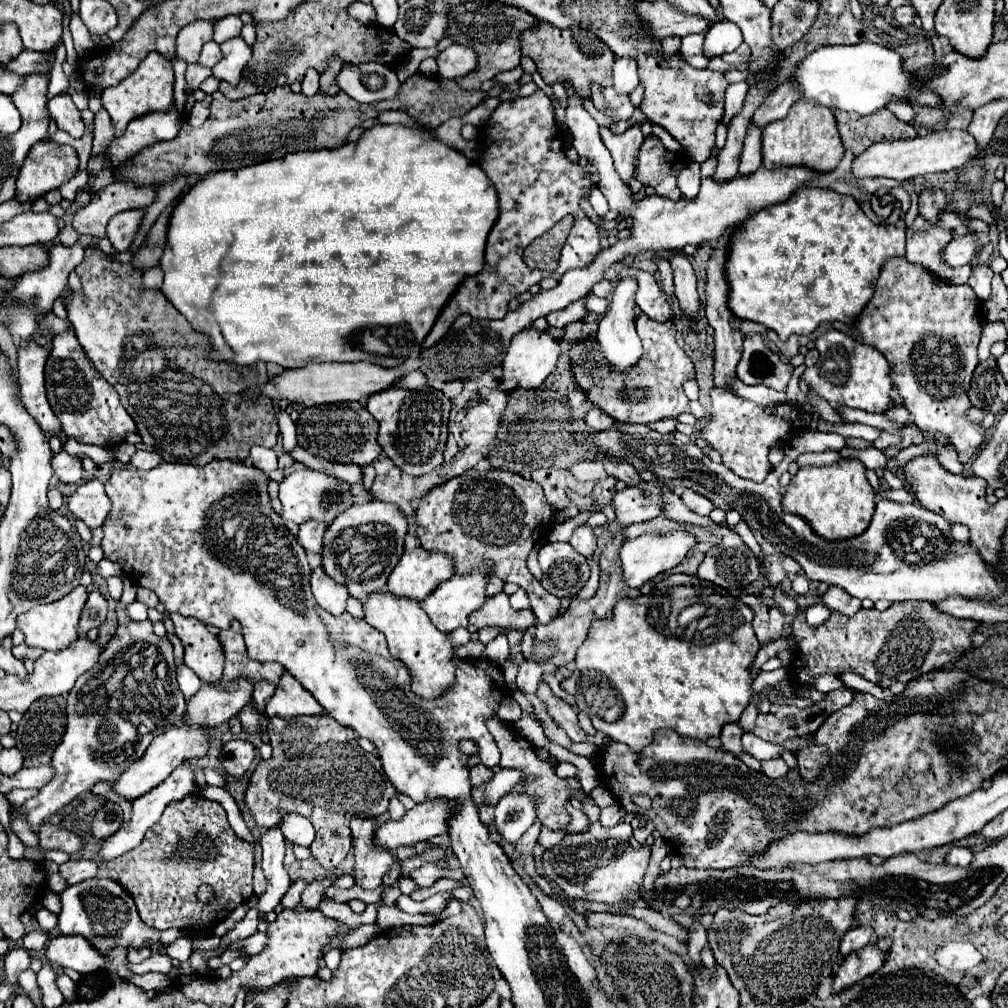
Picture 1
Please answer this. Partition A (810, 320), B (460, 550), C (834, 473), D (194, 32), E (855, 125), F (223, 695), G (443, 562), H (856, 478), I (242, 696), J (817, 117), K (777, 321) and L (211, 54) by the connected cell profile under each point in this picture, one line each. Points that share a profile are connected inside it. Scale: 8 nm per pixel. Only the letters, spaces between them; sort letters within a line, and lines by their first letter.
A K
B
C H
D
E
F I
G
J
L

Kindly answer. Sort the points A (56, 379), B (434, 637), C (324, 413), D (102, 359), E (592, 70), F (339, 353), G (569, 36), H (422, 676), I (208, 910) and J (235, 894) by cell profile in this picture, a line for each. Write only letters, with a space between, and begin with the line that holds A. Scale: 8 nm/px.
A
B H
C
D
E G
F
I J

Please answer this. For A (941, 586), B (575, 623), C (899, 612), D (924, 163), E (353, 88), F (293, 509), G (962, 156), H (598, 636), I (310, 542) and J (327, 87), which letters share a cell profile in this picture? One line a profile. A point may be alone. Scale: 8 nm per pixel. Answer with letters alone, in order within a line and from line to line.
A
B
C
D G
E
F
H
I
J

